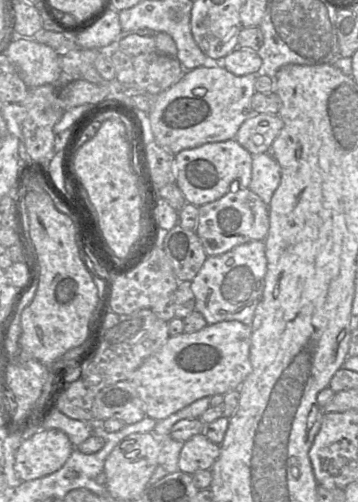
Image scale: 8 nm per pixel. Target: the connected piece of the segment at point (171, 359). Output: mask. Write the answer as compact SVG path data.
M236 320L218 322L207 325L197 332L169 337L157 352L148 357L131 374L131 380L125 381L132 381L135 384L138 396L145 405L146 416L156 421L164 420L203 397L224 395L229 391L239 389L252 372L250 339L251 327Z

